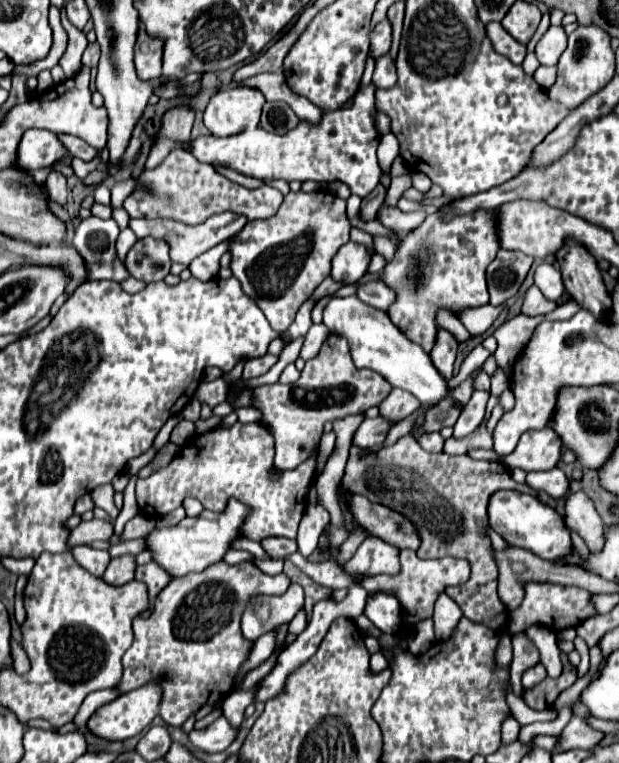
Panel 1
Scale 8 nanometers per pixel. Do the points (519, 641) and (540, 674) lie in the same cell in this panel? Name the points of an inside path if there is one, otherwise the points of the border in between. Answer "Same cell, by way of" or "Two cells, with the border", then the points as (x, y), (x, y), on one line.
Two cells, with the border (524, 690), (524, 686), (522, 685), (523, 674), (528, 669), (531, 669), (532, 667), (540, 663)

